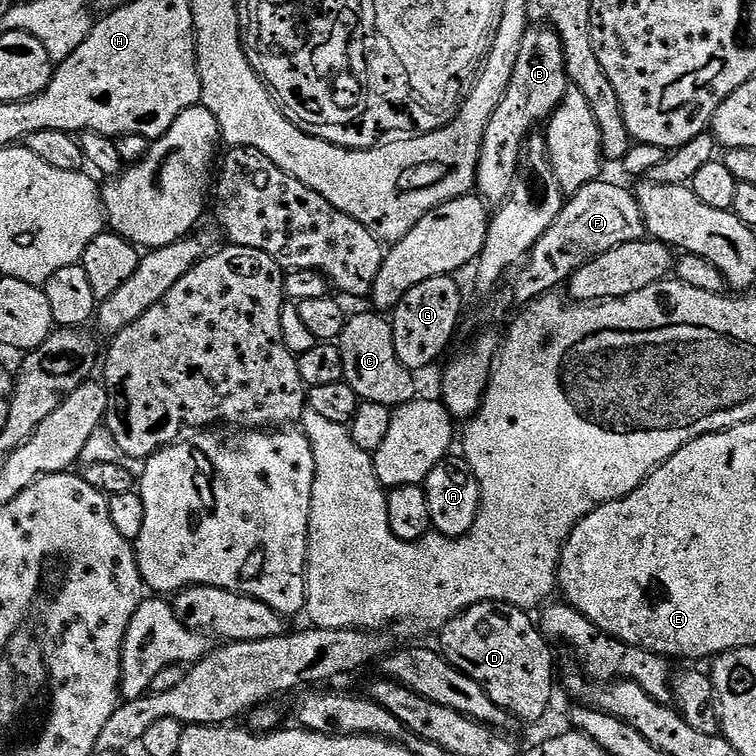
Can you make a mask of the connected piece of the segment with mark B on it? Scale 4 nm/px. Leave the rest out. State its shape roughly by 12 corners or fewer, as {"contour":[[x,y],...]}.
{"contour":[[530,26],[482,138],[475,191],[512,195],[536,123],[570,87],[553,28]]}

